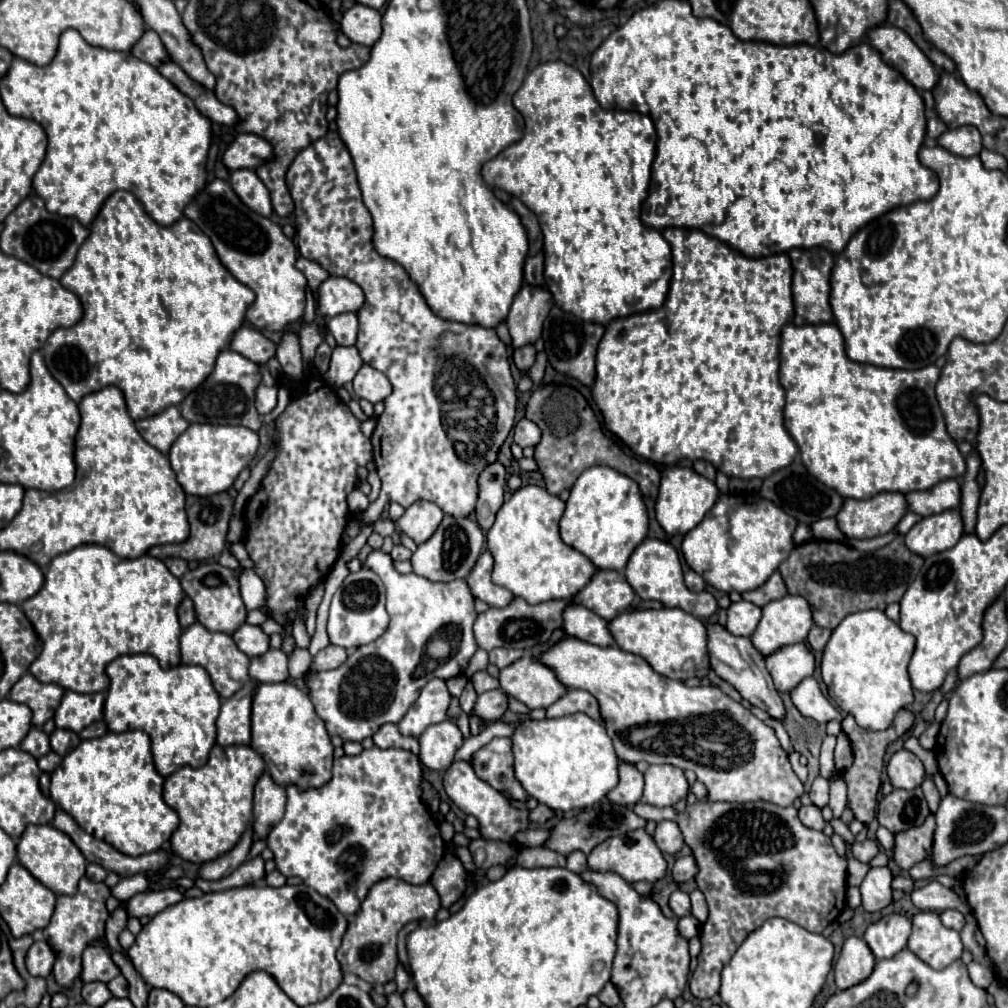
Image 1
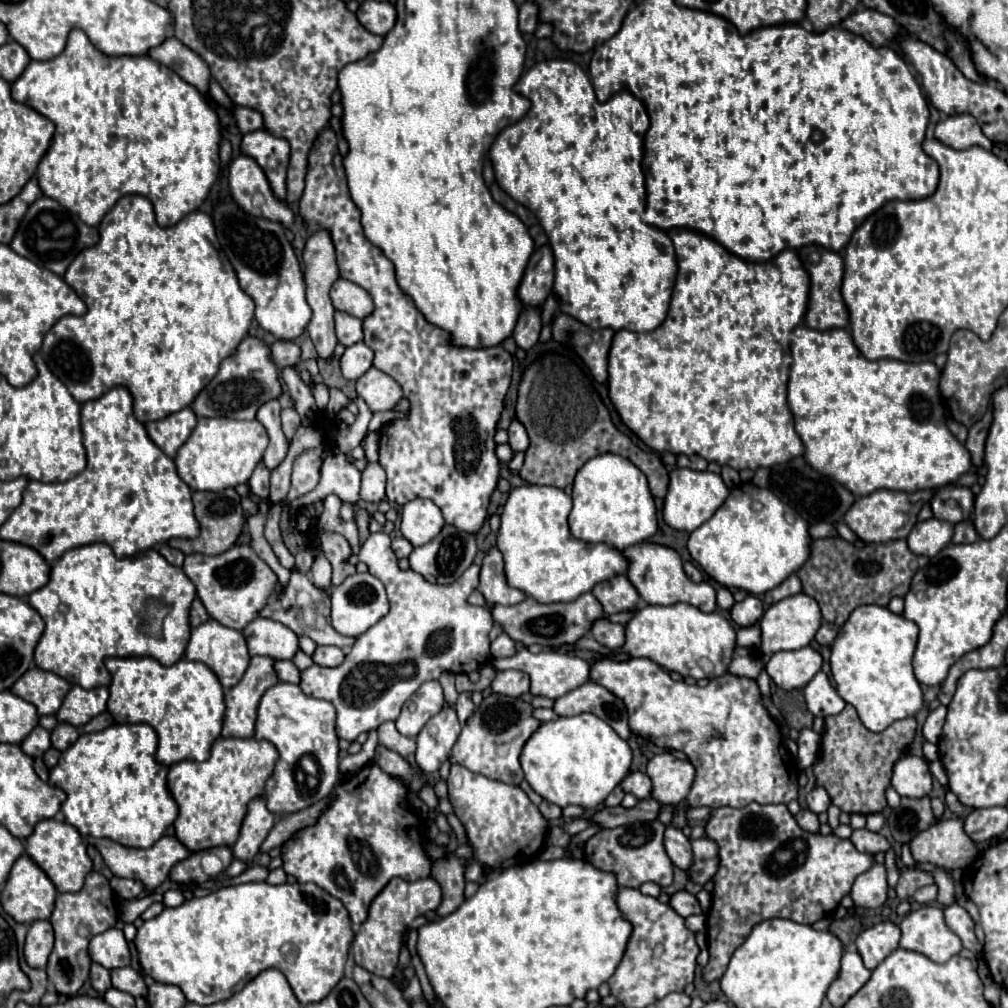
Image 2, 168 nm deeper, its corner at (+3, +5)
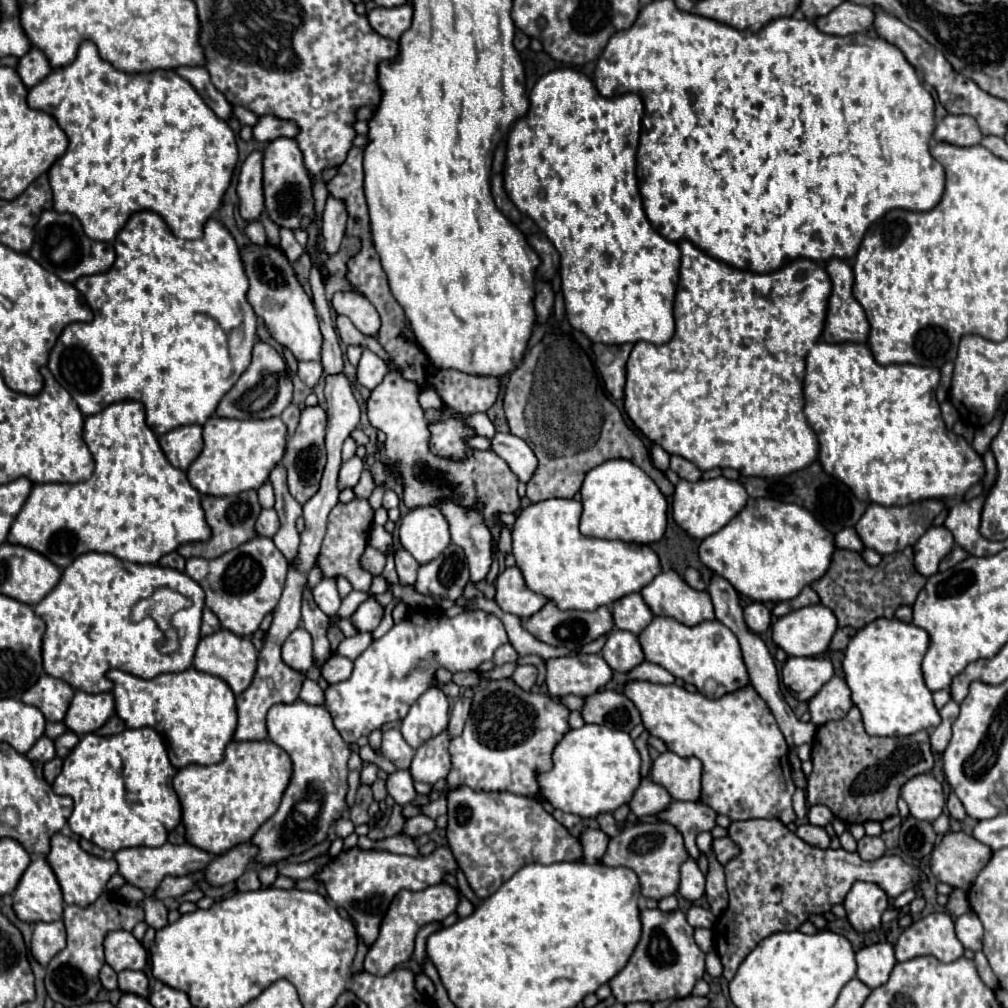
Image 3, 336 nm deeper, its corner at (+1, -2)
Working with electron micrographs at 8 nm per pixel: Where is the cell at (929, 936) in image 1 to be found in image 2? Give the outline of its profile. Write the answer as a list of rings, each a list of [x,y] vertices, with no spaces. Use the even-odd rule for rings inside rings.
[[[920,907],[908,913],[900,923],[900,947],[918,951],[936,963],[946,963],[950,957],[958,955],[962,943],[944,921],[942,907]]]

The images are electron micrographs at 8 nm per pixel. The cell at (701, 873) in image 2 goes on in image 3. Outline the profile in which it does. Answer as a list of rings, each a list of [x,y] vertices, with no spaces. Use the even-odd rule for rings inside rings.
[[[714,838],[712,850],[714,850],[716,860],[722,866],[726,866],[726,862],[730,862],[730,858],[734,858],[734,854],[738,854],[738,848],[734,846],[734,842],[730,842],[730,838]]]

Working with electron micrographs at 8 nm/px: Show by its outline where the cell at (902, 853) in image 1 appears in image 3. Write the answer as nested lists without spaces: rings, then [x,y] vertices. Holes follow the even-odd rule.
[[[948,832],[938,846],[934,846],[928,866],[932,876],[954,888],[968,890],[982,866],[990,860],[992,850],[968,836],[966,832]]]

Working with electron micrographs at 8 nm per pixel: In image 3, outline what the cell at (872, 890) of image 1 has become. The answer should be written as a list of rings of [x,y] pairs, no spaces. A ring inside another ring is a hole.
[[[856,882],[844,902],[850,924],[856,930],[876,930],[880,916],[888,908],[886,892],[872,882]]]

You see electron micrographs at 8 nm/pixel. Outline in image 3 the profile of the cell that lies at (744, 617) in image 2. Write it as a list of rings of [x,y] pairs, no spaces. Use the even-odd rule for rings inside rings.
[[[752,602],[752,604],[748,604],[744,608],[744,622],[752,632],[762,634],[772,624],[772,612],[770,612],[770,608],[766,604]]]

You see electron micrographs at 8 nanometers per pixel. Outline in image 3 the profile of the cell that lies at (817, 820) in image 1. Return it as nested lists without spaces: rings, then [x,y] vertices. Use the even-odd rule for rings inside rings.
[[[802,824],[802,826],[798,826],[796,836],[802,838],[804,842],[812,844],[812,846],[820,846],[820,848],[828,848],[830,846],[830,836],[826,834],[826,830],[822,826]]]

